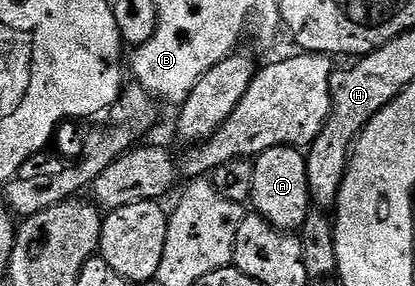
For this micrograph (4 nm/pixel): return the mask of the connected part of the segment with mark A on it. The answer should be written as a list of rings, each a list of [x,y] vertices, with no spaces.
[[[273,147],[257,155],[253,165],[256,173],[250,198],[253,210],[281,231],[297,232],[312,210],[305,154],[296,147]]]

